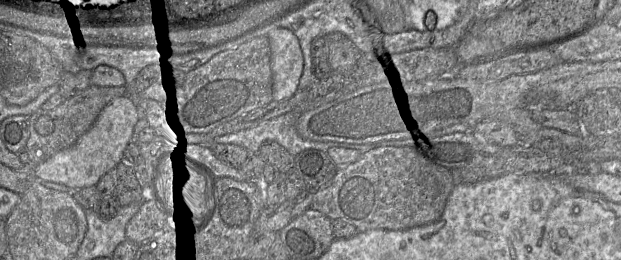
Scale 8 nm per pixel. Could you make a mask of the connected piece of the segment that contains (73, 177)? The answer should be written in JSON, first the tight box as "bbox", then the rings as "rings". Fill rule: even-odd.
{"bbox":[33,95,137,191],"rings":[[[129,95],[114,99],[101,110],[94,124],[75,144],[57,152],[33,169],[34,180],[61,184],[71,191],[97,185],[123,159],[137,122],[137,109]]]}

